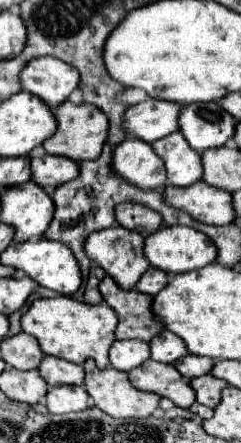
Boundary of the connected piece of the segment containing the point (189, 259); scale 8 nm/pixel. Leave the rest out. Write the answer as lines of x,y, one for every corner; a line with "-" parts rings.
161,227
145,239
145,257
151,267
161,269
165,273
185,273
199,267
205,267
217,259
215,243
201,231
191,227

